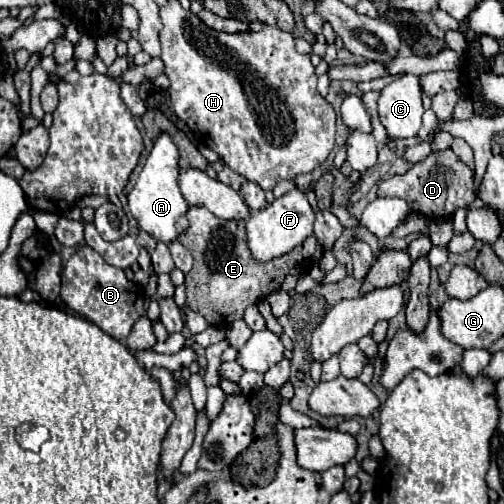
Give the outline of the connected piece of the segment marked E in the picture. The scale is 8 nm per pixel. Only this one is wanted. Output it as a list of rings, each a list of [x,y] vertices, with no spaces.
[[[191,206],[187,210],[189,228],[179,234],[179,242],[191,250],[195,264],[193,270],[185,276],[187,286],[187,304],[191,310],[199,312],[211,326],[227,328],[231,322],[243,318],[243,312],[249,304],[257,304],[273,290],[279,290],[287,274],[307,274],[321,260],[321,244],[315,236],[307,238],[299,248],[259,264],[247,248],[245,220],[219,220],[203,206]]]

